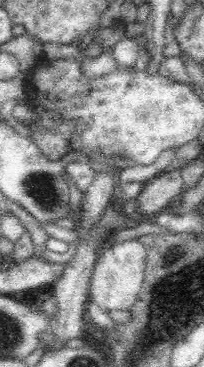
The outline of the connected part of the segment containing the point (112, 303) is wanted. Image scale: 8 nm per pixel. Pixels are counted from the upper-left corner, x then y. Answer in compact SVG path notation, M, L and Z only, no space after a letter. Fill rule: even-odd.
M137 239L115 243L111 248L100 252L90 280L89 300L97 302L99 309L104 311L129 311L129 308L135 304L138 292L141 290L146 260L147 250Z

